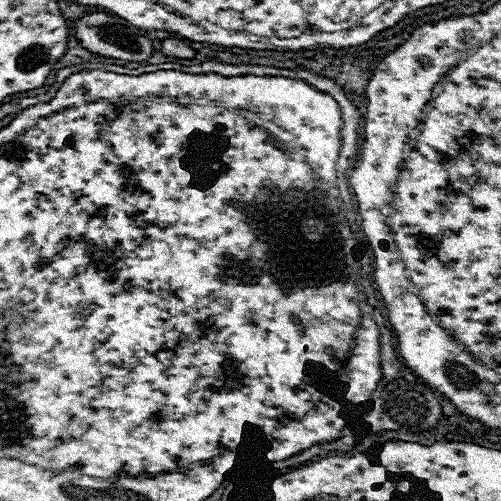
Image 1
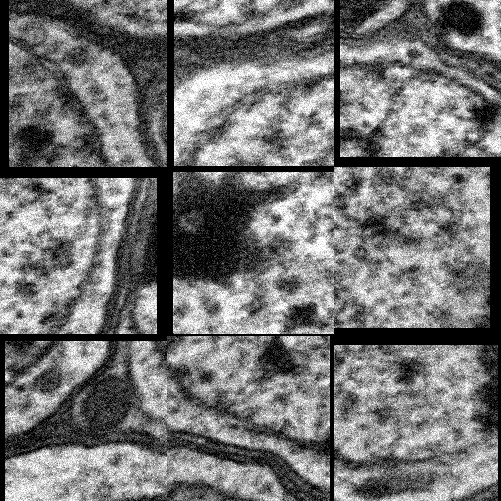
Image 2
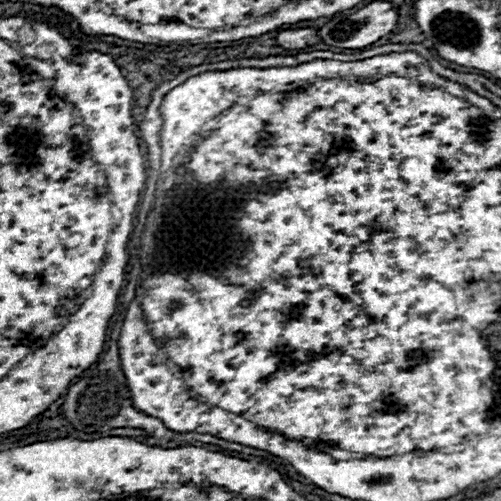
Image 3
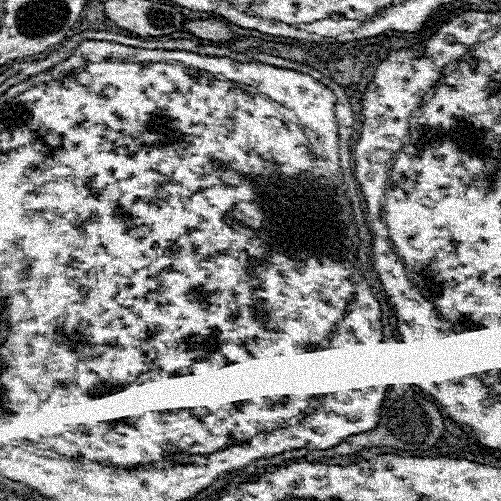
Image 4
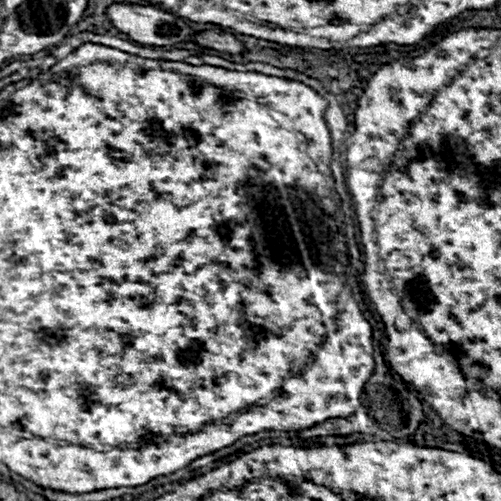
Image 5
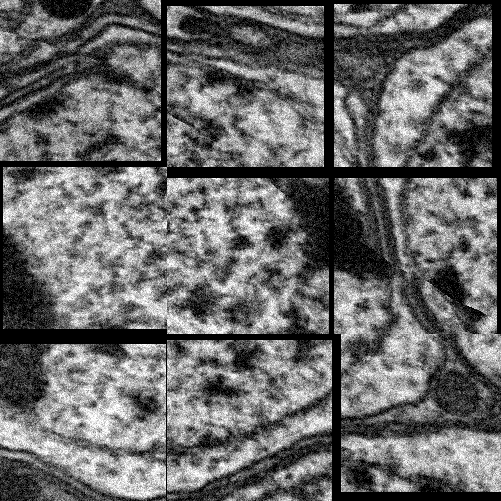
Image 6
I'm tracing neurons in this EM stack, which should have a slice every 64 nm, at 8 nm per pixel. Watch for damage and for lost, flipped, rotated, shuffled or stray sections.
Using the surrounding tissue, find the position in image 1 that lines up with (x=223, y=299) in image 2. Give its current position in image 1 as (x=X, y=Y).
(x=286, y=309)

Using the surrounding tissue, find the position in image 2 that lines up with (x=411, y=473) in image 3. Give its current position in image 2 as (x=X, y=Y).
(x=408, y=483)

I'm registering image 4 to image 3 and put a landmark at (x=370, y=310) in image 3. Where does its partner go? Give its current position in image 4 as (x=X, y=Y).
(x=126, y=292)

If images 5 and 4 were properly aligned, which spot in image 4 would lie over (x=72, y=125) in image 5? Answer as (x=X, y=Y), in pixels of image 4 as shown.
(x=78, y=124)

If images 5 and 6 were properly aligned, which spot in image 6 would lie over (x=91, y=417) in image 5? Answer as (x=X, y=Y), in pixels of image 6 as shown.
(x=149, y=424)

